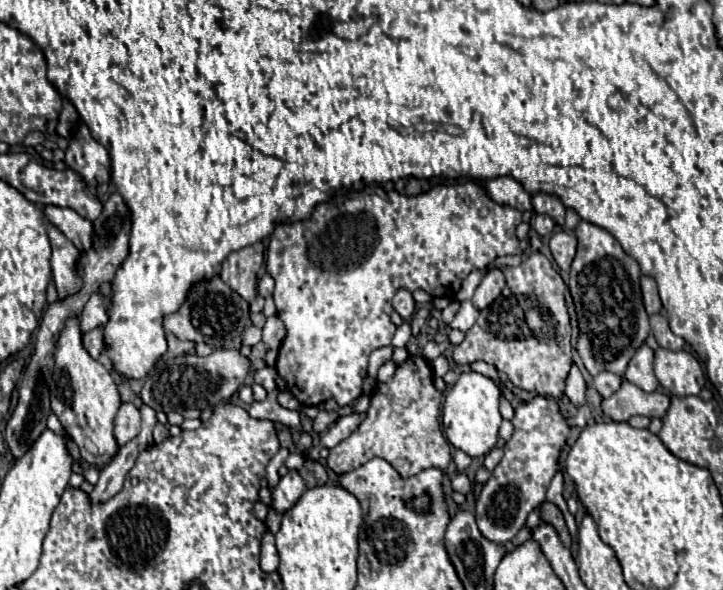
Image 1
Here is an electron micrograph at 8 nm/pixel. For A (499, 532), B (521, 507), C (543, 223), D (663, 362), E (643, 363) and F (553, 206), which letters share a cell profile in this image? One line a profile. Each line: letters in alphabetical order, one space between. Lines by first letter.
A B
C
D
E
F

